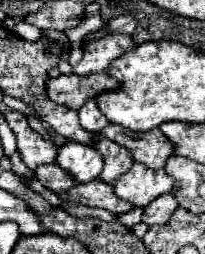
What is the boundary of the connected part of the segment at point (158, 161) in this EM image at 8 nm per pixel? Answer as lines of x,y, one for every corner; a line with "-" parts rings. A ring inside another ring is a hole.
112,123
102,131
102,135
128,147
132,151
132,157
138,163
144,163
146,167
152,167
152,169
162,169
166,161
174,155
172,141
168,141
160,129
136,133

